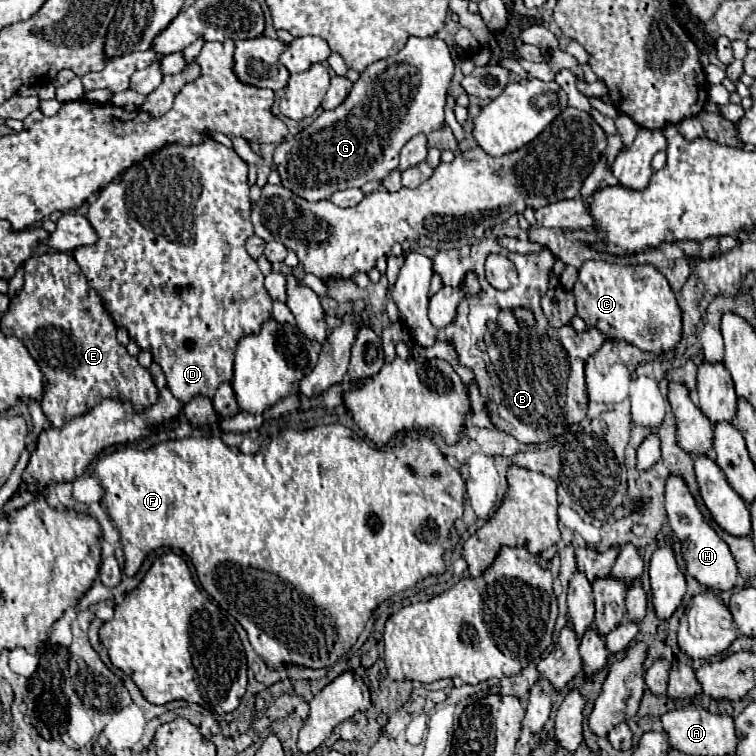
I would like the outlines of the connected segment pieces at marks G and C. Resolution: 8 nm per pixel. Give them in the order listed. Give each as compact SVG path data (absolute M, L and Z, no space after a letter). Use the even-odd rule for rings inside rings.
M408 38L406 46L384 60L370 64L360 78L354 82L346 100L334 108L324 110L308 128L300 130L296 136L286 138L274 150L274 164L282 178L282 186L294 194L316 202L328 198L336 190L360 188L368 180L384 180L392 170L398 168L400 152L412 136L432 130L444 124L446 92L454 74L454 62L448 46L438 38Z
M588 260L584 262L578 274L578 282L574 284L572 293L575 298L577 315L582 316L586 312L584 320L588 328L598 328L606 338L620 338L628 344L638 346L646 352L668 352L674 348L680 340L682 320L680 320L680 308L676 304L676 298L666 282L666 278L650 264L644 266L622 266L616 262L606 260Z

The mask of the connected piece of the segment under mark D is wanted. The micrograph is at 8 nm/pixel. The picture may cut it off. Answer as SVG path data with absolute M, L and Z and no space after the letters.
M204 140L200 144L192 144L192 146L182 146L178 142L168 144L168 150L156 150L152 154L148 154L144 160L136 162L134 166L130 166L128 170L124 170L118 178L118 182L110 182L108 186L104 186L96 200L90 204L88 210L88 220L92 224L92 228L98 234L98 242L92 246L80 246L72 252L74 260L78 262L78 266L82 268L84 276L88 278L90 286L100 294L100 298L106 304L106 310L112 314L116 326L126 326L130 338L134 338L138 342L138 346L142 350L150 350L154 356L154 362L158 362L166 374L168 380L168 388L172 390L172 394L182 402L188 404L194 396L208 396L212 398L216 388L222 382L230 382L232 380L232 356L236 350L236 344L242 336L246 334L254 334L260 330L260 324L264 320L270 318L272 312L272 298L264 288L264 274L260 272L256 260L252 260L252 256L248 256L244 244L246 238L254 234L252 224L250 224L250 184L248 184L248 166L246 162L234 152L234 148L226 148L222 144L218 144L216 140Z

